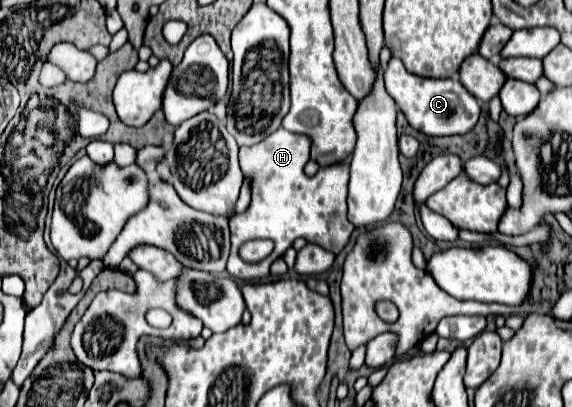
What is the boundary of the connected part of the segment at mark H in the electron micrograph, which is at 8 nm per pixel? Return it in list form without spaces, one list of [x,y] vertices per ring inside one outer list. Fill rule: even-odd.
[[[286,129],[274,131],[270,137],[264,141],[252,145],[252,147],[240,147],[240,169],[246,177],[252,179],[252,203],[248,211],[238,213],[230,219],[230,233],[232,233],[232,249],[230,249],[230,259],[228,259],[228,275],[234,279],[260,279],[266,277],[270,271],[270,265],[274,259],[282,257],[286,249],[294,243],[294,239],[304,237],[310,243],[318,243],[324,249],[332,251],[338,255],[346,243],[350,241],[352,235],[352,223],[344,217],[346,213],[346,195],[348,195],[348,165],[330,165],[322,167],[314,177],[304,175],[304,165],[308,163],[308,153],[310,153],[310,141],[306,135],[290,133]],[[250,239],[270,239],[274,241],[274,251],[260,263],[244,263],[238,255],[238,249],[242,243]]]

